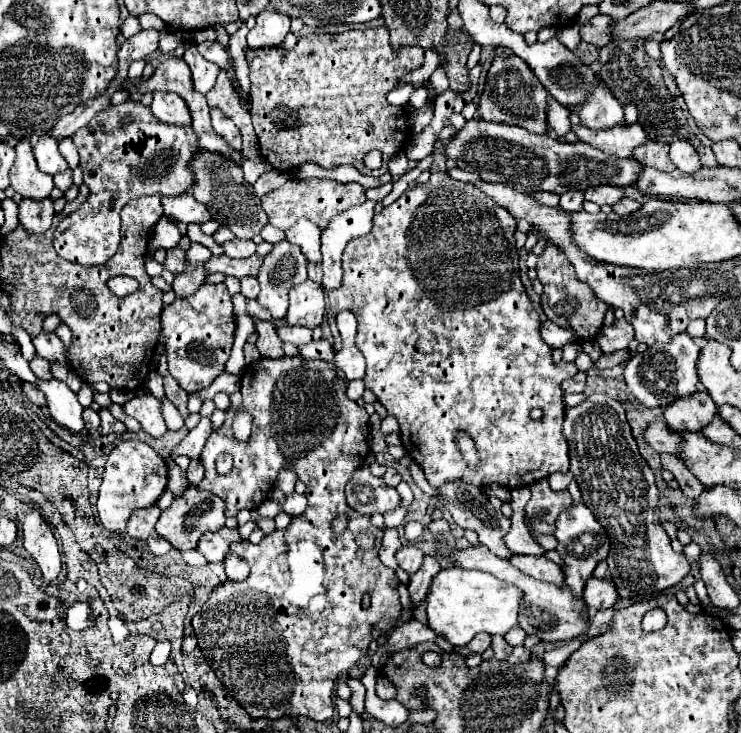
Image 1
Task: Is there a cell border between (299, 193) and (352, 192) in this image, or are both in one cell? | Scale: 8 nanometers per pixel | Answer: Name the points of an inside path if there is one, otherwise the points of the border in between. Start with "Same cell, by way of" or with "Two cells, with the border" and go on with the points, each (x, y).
Same cell, by way of (315, 189), (327, 192)

